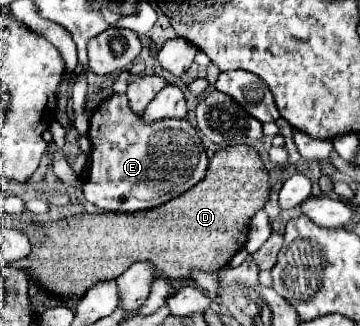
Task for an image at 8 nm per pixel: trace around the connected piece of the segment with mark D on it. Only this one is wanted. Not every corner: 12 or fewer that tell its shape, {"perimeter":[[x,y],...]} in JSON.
{"perimeter":[[253,146],[135,214],[39,222],[21,266],[65,300],[137,260],[213,272],[267,204]]}

